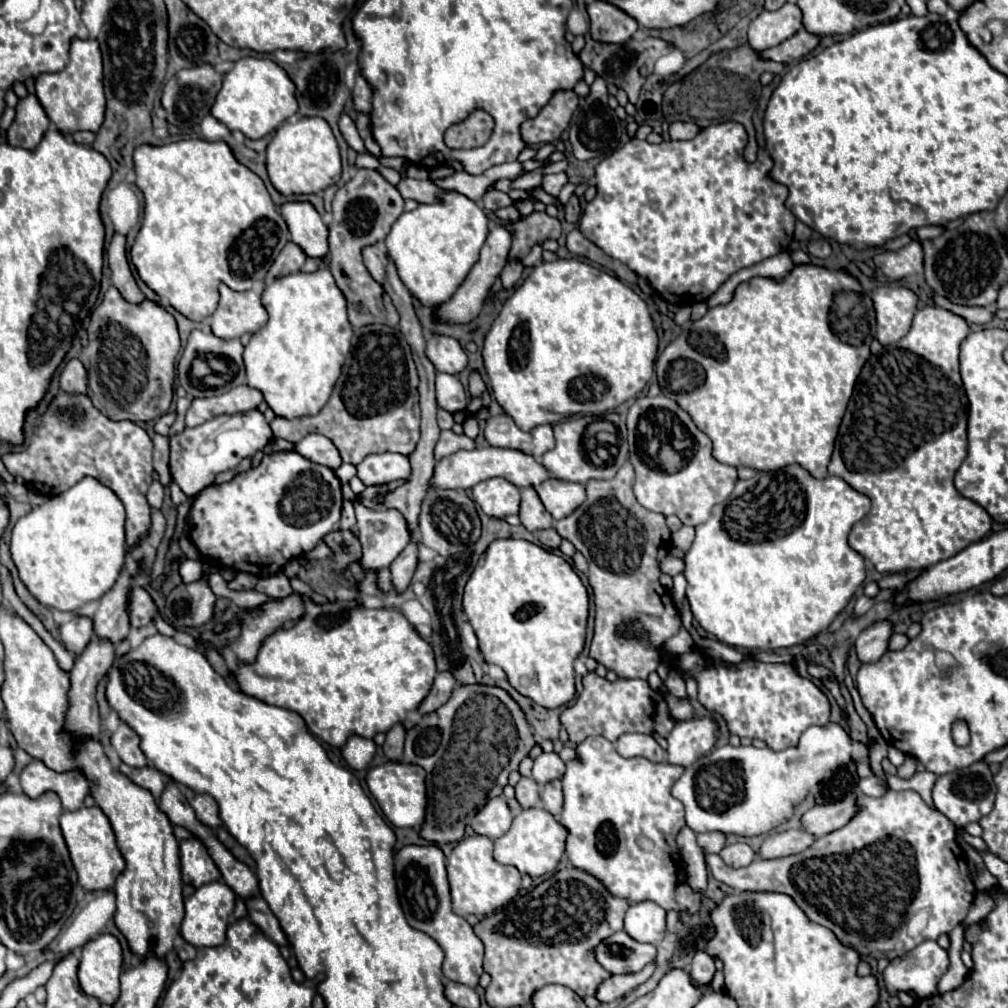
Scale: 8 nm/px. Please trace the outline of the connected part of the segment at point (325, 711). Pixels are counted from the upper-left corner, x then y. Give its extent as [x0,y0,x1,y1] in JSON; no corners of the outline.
[236,599,436,747]

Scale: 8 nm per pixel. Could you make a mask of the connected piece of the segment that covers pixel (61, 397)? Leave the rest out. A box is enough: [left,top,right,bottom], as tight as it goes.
[2,391,152,547]

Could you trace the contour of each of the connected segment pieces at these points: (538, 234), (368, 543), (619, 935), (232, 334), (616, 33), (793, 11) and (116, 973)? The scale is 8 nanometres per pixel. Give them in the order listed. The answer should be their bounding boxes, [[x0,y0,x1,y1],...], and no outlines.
[[506,213,560,259],[356,503,412,569],[596,931,656,973],[208,283,268,339],[588,1,638,43],[748,3,802,51],[78,933,122,1005]]

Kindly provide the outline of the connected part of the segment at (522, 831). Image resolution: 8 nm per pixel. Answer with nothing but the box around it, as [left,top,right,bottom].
[494,809,568,877]

